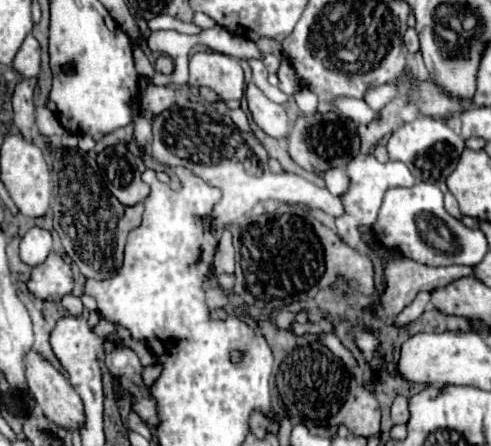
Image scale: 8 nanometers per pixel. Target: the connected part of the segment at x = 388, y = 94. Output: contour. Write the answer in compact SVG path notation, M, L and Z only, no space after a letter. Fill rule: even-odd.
M386 83L386 85L380 85L380 87L376 87L376 89L370 89L370 91L366 93L364 101L366 101L372 109L380 111L380 109L382 109L384 105L388 105L396 95L398 95L398 85L396 85L396 83Z

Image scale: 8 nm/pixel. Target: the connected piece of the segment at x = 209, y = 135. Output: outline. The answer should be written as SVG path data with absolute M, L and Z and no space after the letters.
M196 99L170 107L152 121L152 133L152 157L156 161L170 167L184 165L206 183L222 189L222 201L212 211L212 223L216 227L232 223L234 219L246 215L256 203L266 199L318 207L332 217L340 217L344 213L340 197L328 193L326 187L318 187L312 181L288 171L272 173L268 165L268 153L262 143L252 133L240 131L228 115L220 115L206 101Z

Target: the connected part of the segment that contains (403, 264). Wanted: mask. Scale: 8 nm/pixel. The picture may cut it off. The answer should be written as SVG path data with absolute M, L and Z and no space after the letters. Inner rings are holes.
M384 253L388 261L386 265L386 279L388 279L388 287L384 291L384 295L380 297L378 307L374 309L376 315L380 317L394 317L398 315L406 305L410 305L414 301L414 297L420 291L432 291L438 287L446 287L448 283L452 283L454 279L472 275L472 267L462 267L462 265L452 265L452 267L428 267L428 265L420 265L412 259L404 259L400 255L392 255L392 253Z

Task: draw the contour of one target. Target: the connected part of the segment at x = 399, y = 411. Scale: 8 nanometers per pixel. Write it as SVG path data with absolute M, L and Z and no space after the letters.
M398 395L394 399L394 405L392 405L392 421L398 425L398 423L408 423L408 417L410 417L410 411L408 411L408 399Z

